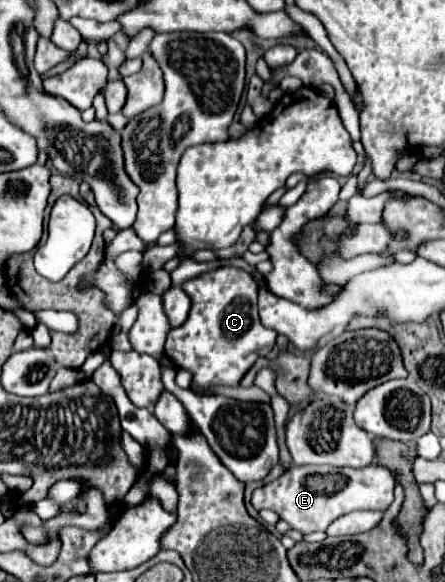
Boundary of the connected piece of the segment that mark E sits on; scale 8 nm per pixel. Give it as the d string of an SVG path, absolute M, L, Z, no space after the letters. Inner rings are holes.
M292 464L280 478L256 488L252 492L252 506L256 510L274 510L290 528L302 534L326 530L332 520L354 510L380 510L392 504L396 480L388 468L370 464L366 468L334 468L334 466L296 466Z

